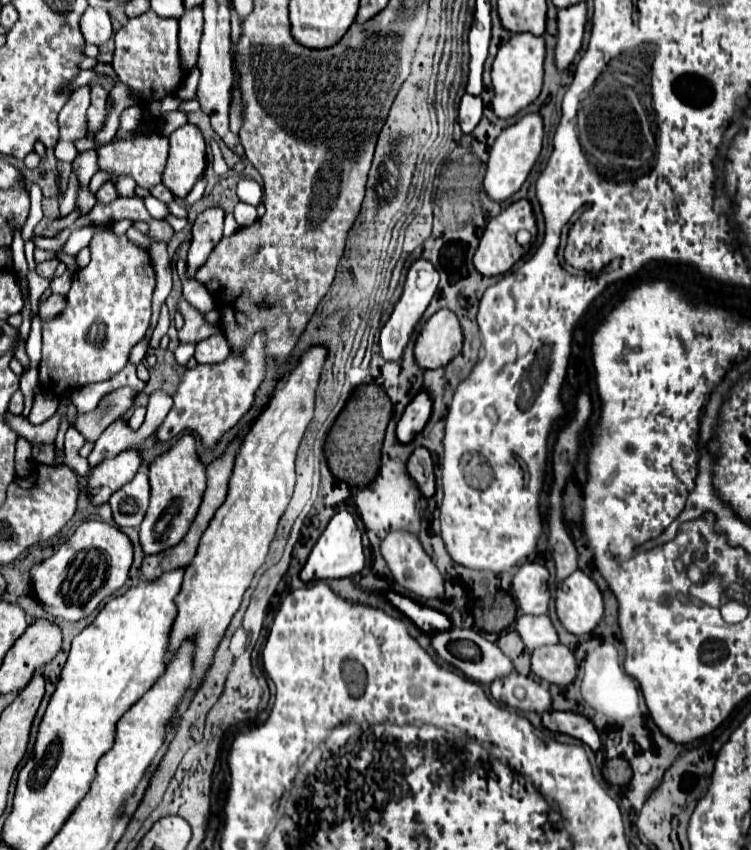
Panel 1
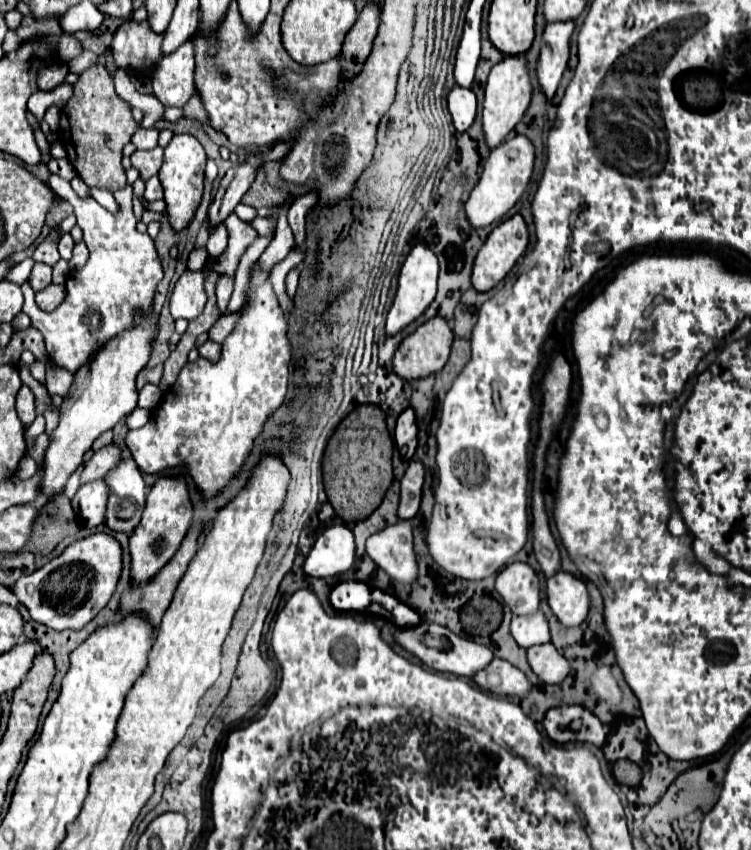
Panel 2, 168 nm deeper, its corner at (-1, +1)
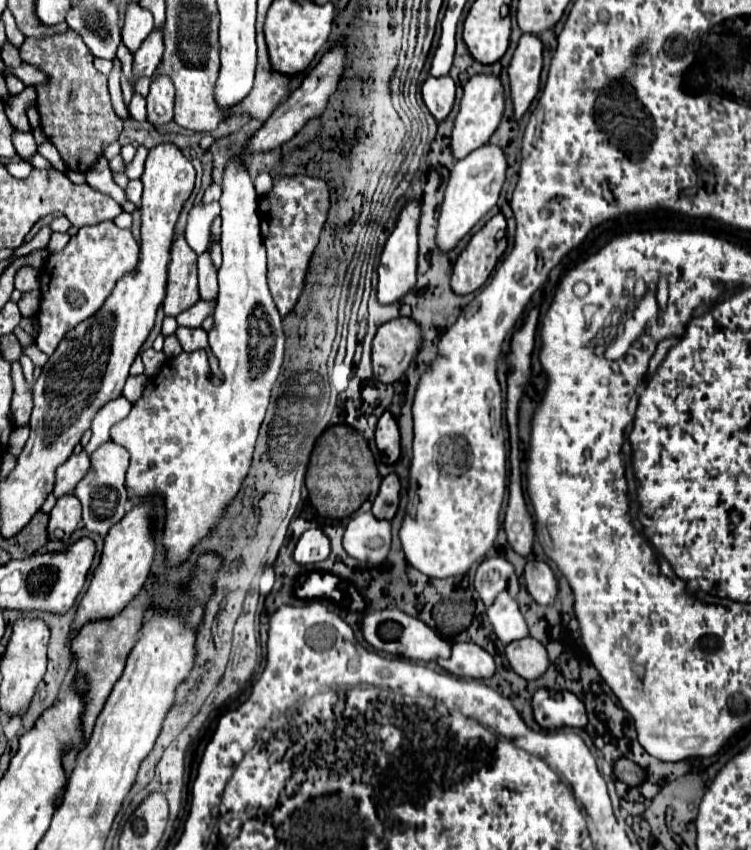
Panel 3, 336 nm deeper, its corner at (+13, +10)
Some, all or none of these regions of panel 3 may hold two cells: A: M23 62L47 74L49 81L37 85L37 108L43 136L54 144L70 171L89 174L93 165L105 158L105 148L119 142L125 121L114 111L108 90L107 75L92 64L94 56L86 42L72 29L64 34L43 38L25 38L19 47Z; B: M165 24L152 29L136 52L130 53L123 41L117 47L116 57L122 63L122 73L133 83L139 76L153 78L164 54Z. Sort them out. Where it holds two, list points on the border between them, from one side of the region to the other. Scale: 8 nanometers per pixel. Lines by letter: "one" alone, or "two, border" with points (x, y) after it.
A: one
B: two, border (133, 53), (133, 67), (133, 80)

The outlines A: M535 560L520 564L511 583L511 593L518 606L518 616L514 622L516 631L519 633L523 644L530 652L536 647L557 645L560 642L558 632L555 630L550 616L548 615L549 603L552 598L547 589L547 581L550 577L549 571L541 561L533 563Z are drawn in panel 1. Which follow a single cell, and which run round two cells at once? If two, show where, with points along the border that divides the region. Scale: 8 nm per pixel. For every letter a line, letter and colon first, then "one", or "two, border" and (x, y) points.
A: two, border (519, 613), (533, 614), (547, 614)

